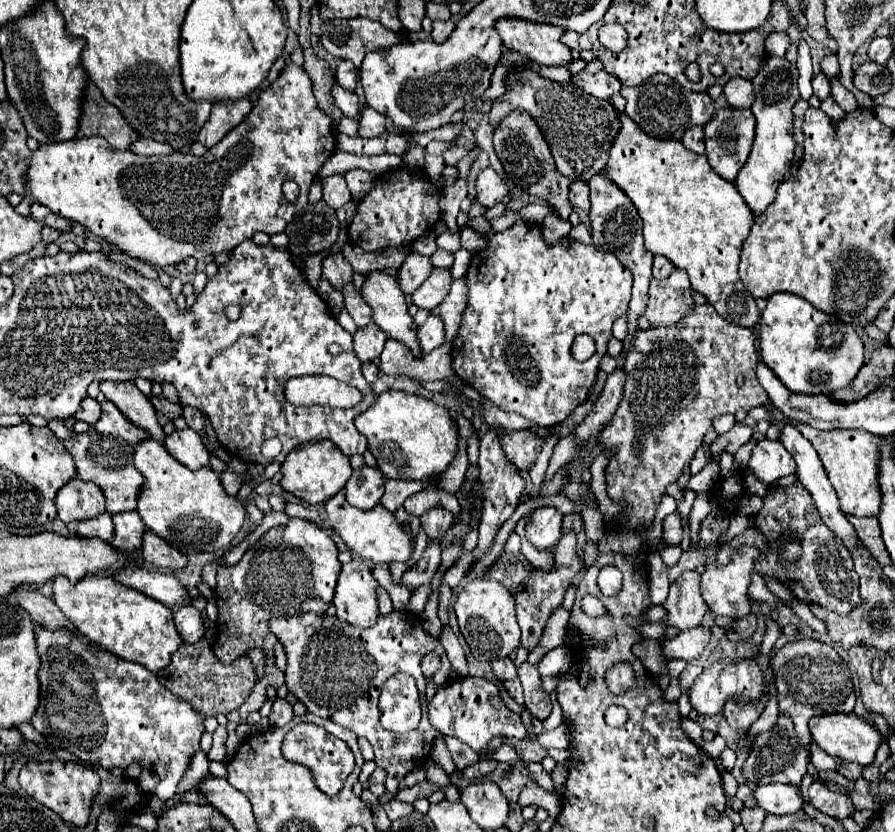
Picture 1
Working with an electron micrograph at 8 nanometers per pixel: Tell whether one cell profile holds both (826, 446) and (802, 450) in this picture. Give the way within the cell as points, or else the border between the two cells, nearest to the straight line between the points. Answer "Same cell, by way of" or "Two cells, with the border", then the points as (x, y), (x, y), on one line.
Two cells, with the border (780, 439), (780, 431), (783, 431), (783, 428), (790, 424), (811, 442), (837, 493), (841, 510), (845, 513)

